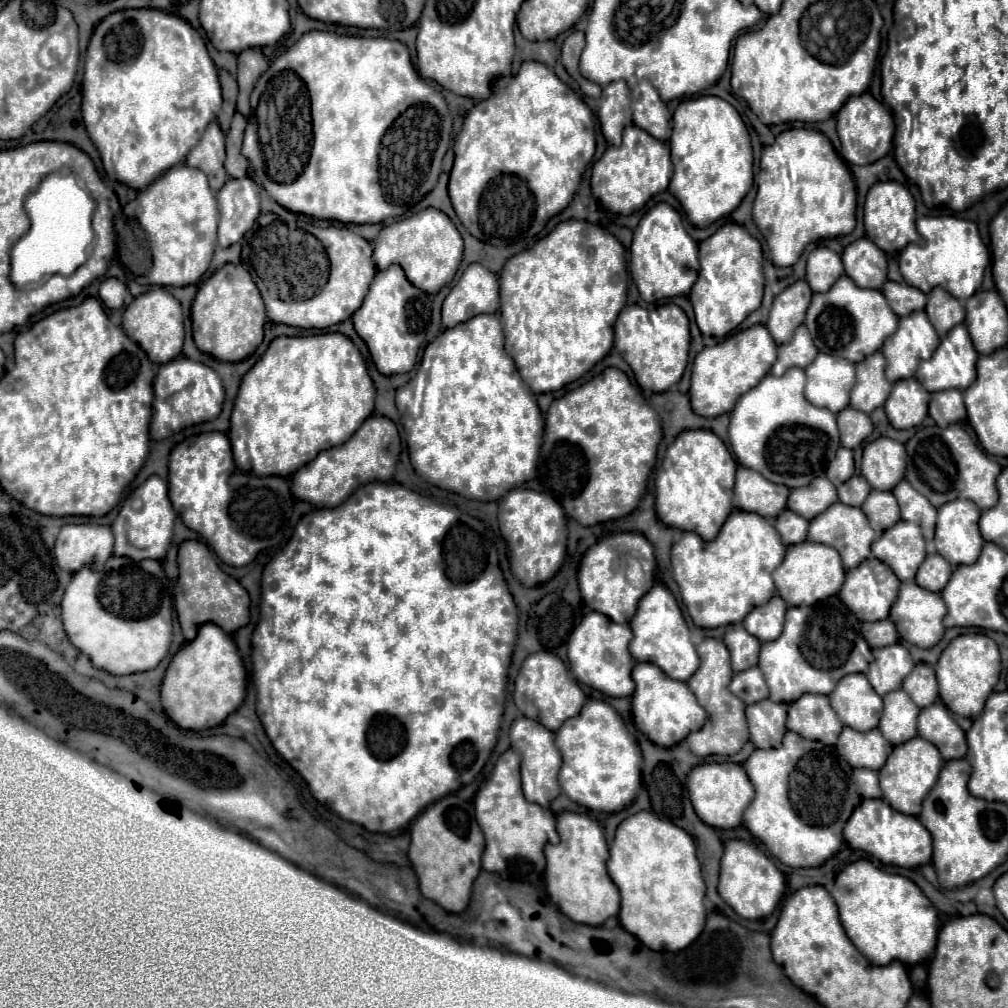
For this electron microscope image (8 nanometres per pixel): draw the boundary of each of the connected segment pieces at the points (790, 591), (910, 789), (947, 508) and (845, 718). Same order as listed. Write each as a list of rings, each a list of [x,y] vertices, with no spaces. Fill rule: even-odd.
[[[803,541],[801,545],[789,545],[783,563],[773,571],[775,589],[783,597],[783,601],[789,603],[789,607],[813,605],[817,601],[835,595],[841,589],[843,579],[845,579],[845,569],[839,553],[829,545],[821,545],[813,541]]]
[[[913,737],[893,749],[887,763],[879,769],[879,783],[883,789],[883,799],[897,811],[905,815],[919,815],[921,813],[921,801],[929,793],[929,789],[935,785],[937,775],[941,771],[943,759],[937,753],[937,747],[923,737]]]
[[[955,499],[939,507],[935,549],[951,565],[971,565],[985,543],[977,521],[981,511],[969,499]]]
[[[863,673],[845,675],[837,689],[829,695],[831,707],[843,725],[851,729],[875,729],[881,717],[881,697],[873,693],[867,677]]]

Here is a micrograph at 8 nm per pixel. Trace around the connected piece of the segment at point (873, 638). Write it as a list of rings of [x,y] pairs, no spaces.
[[[881,619],[881,621],[875,621],[875,623],[863,623],[861,635],[865,637],[865,641],[869,643],[871,649],[893,645],[893,643],[899,641],[897,629],[895,629],[893,621],[889,621],[889,619]]]

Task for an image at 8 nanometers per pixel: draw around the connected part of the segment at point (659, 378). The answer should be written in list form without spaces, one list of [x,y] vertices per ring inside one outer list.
[[[627,305],[619,313],[615,323],[615,349],[633,369],[641,389],[663,393],[679,383],[687,365],[689,351],[687,315],[677,305],[659,305],[653,311],[639,305]]]

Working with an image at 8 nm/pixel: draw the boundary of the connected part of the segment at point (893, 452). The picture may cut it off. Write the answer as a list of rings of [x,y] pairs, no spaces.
[[[879,437],[865,445],[861,475],[873,489],[891,491],[905,475],[905,447],[889,437]]]

